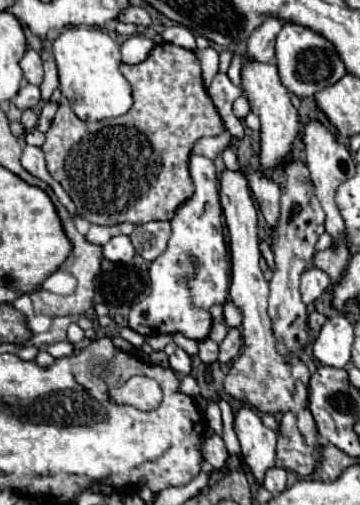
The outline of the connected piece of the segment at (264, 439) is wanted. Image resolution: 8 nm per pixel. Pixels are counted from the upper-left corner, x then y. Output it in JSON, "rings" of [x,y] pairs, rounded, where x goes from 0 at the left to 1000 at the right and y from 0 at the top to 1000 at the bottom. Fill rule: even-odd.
{"rings":[[[675,800],[653,816],[647,836],[653,859],[669,875],[669,895],[681,919],[697,927],[714,954],[731,954],[736,931],[764,919],[764,883],[769,883],[769,859],[731,844],[719,820]]]}

